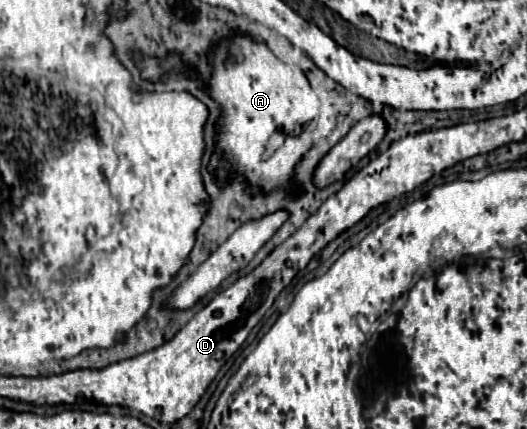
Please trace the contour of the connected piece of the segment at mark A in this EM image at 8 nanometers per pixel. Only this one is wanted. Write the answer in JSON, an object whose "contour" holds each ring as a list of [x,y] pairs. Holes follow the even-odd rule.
{"contour":[[[242,35],[232,37],[230,43],[218,45],[212,59],[214,59],[214,65],[212,65],[214,71],[212,71],[208,89],[210,89],[210,95],[222,105],[224,121],[222,121],[222,133],[218,135],[218,151],[212,155],[208,169],[218,169],[218,167],[228,165],[230,169],[244,173],[252,185],[260,185],[264,191],[270,191],[274,187],[288,187],[292,169],[304,153],[304,143],[286,143],[284,141],[284,145],[278,147],[270,157],[264,157],[264,147],[276,129],[284,129],[288,139],[292,139],[292,137],[300,135],[300,127],[304,123],[308,123],[310,119],[314,119],[318,115],[318,97],[310,89],[306,75],[298,67],[284,65],[270,53],[270,49],[266,49],[264,45],[254,43],[250,37],[242,37]],[[226,153],[236,155],[238,161],[234,163],[232,159],[224,159]]]}

